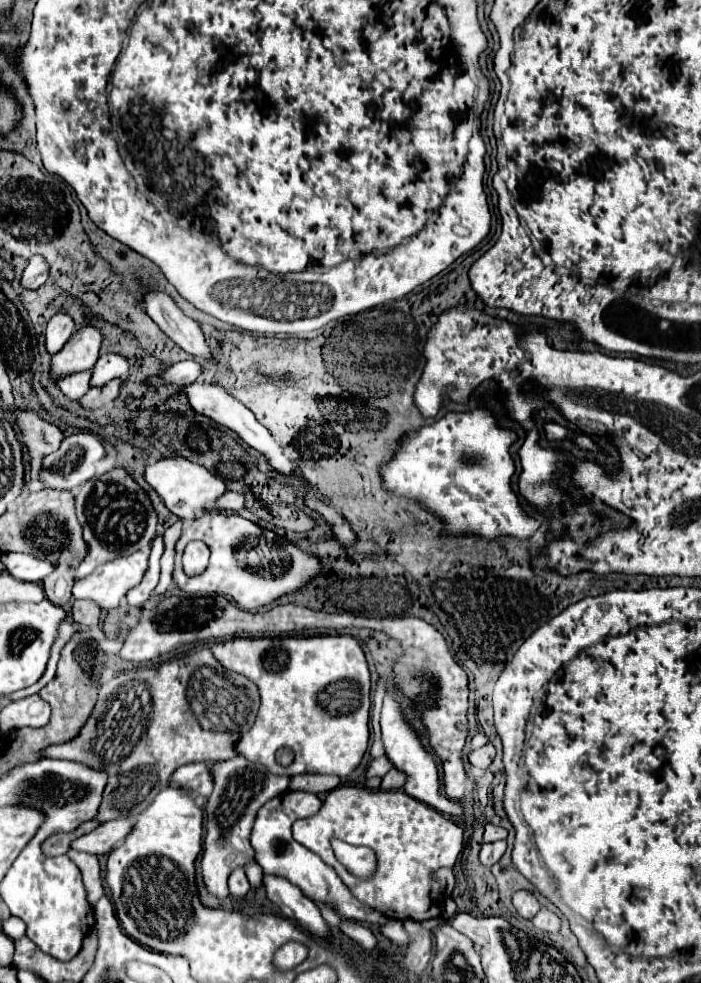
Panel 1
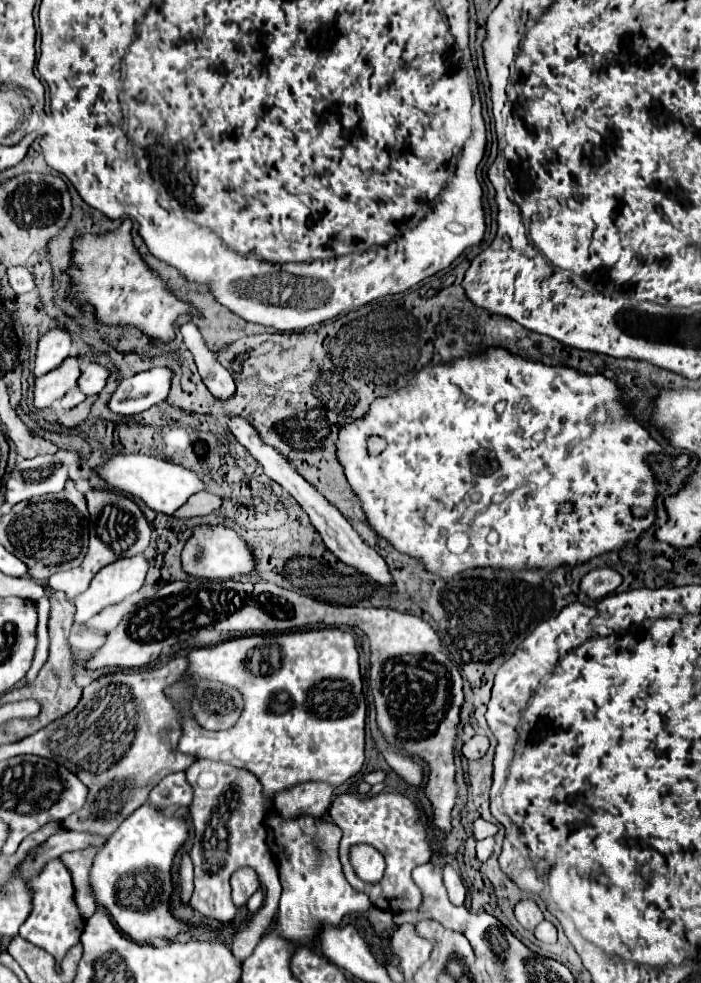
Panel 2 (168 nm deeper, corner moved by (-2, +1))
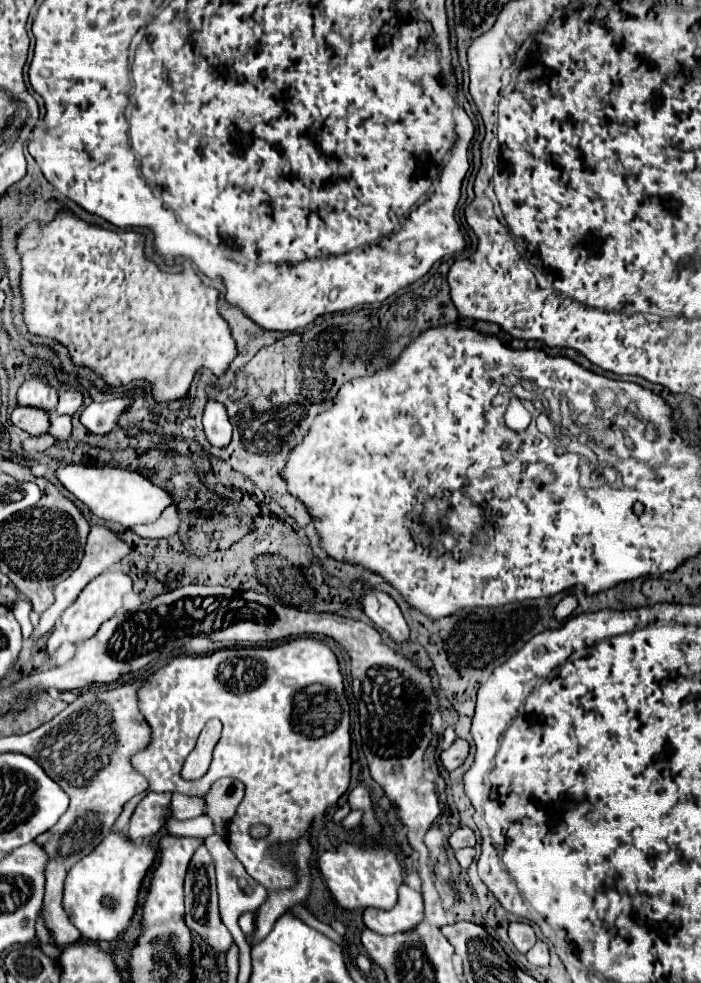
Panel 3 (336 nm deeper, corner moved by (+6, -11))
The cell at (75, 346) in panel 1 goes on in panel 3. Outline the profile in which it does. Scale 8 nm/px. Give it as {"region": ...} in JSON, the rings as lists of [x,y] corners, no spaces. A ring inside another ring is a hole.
{"region":[[[16,406],[10,420],[12,420],[12,426],[16,426],[32,436],[44,434],[50,428],[50,414],[36,406]]]}

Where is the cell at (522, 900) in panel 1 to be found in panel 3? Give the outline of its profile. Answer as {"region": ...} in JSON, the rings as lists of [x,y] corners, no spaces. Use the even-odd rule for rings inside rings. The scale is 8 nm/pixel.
{"region":[[[512,922],[508,928],[508,936],[510,936],[512,944],[518,948],[518,952],[522,952],[522,954],[526,954],[536,942],[534,928],[526,922]]]}

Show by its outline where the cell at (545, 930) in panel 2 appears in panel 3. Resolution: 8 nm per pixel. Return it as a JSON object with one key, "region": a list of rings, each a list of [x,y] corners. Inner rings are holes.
{"region":[[[538,940],[538,942],[528,950],[526,958],[528,958],[530,964],[536,964],[536,966],[548,966],[548,962],[550,962],[548,946],[546,946],[542,940]]]}

